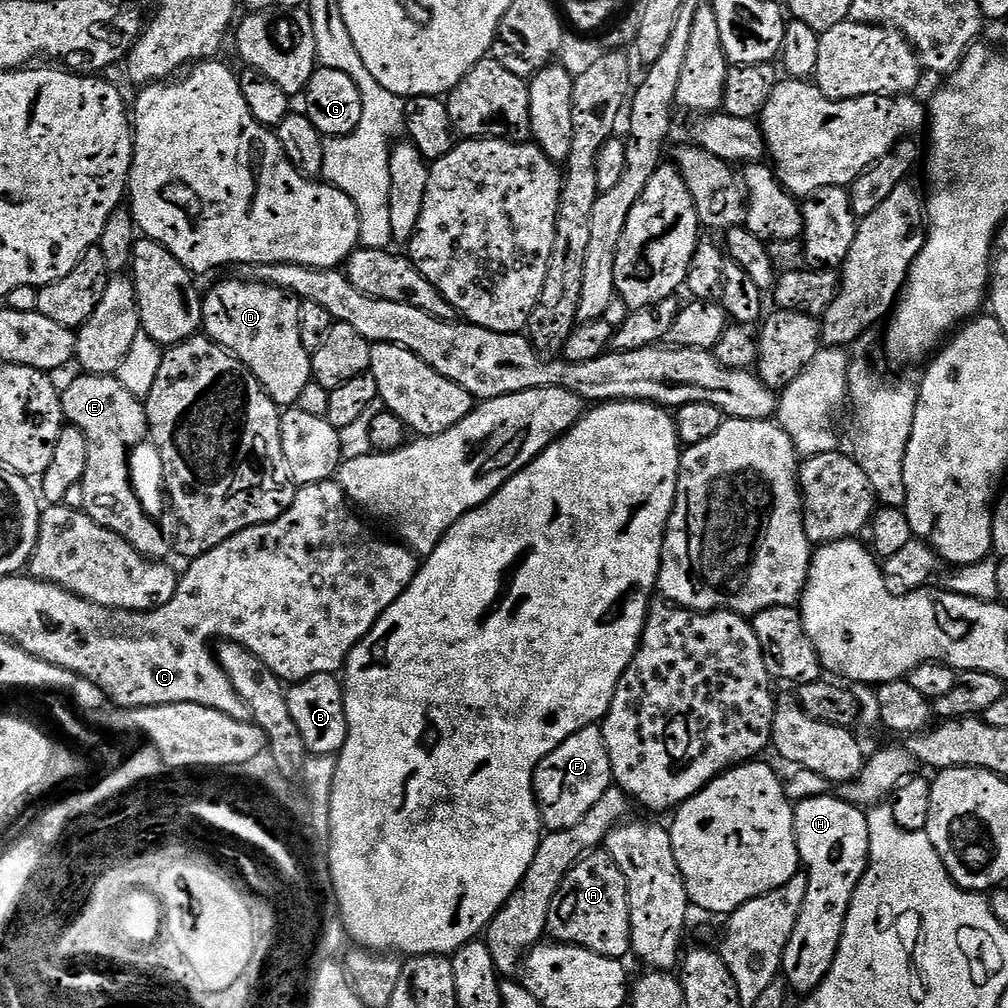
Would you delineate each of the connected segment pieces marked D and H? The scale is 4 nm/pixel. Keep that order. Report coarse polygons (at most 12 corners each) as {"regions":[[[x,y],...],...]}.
{"regions":[[[255,279],[202,296],[203,335],[277,406],[312,379],[301,300]],[[863,807],[794,808],[806,902],[782,975],[812,992],[838,954],[868,868]]]}

